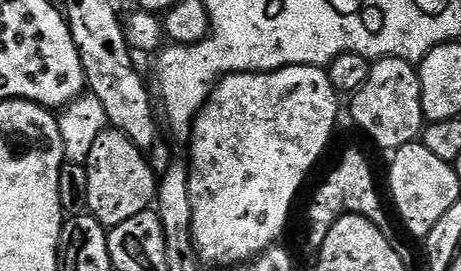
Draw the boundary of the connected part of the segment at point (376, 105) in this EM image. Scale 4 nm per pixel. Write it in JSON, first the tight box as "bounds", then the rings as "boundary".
{"bounds":[349,57,427,151],"boundary":[[[378,57],[373,61],[373,66],[371,67],[371,75],[367,75],[367,83],[363,83],[363,87],[359,87],[359,91],[352,94],[351,101],[353,101],[353,106],[350,107],[349,113],[353,116],[353,121],[378,145],[381,149],[389,149],[388,151],[396,151],[399,147],[411,144],[412,141],[418,140],[421,135],[422,129],[425,128],[427,122],[425,116],[423,115],[423,103],[421,102],[421,74],[419,72],[418,66],[411,61],[404,61],[398,57]]]}

